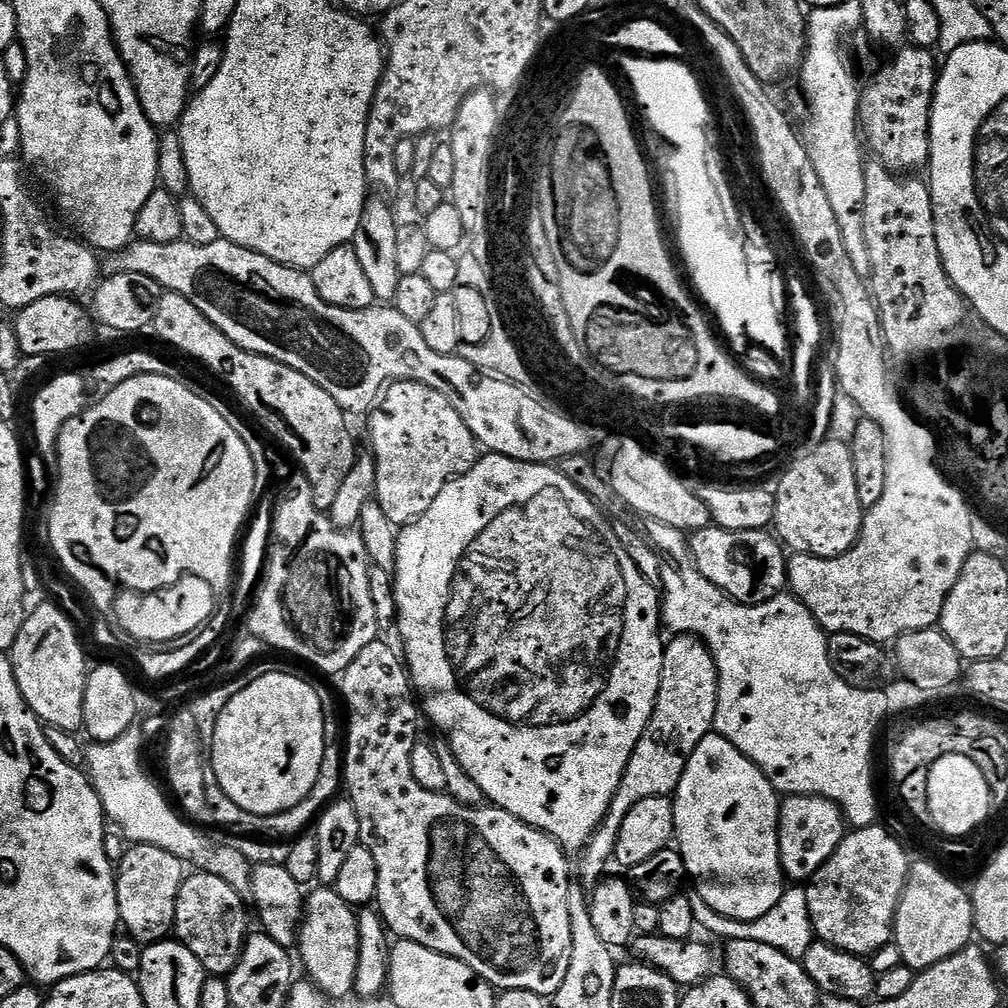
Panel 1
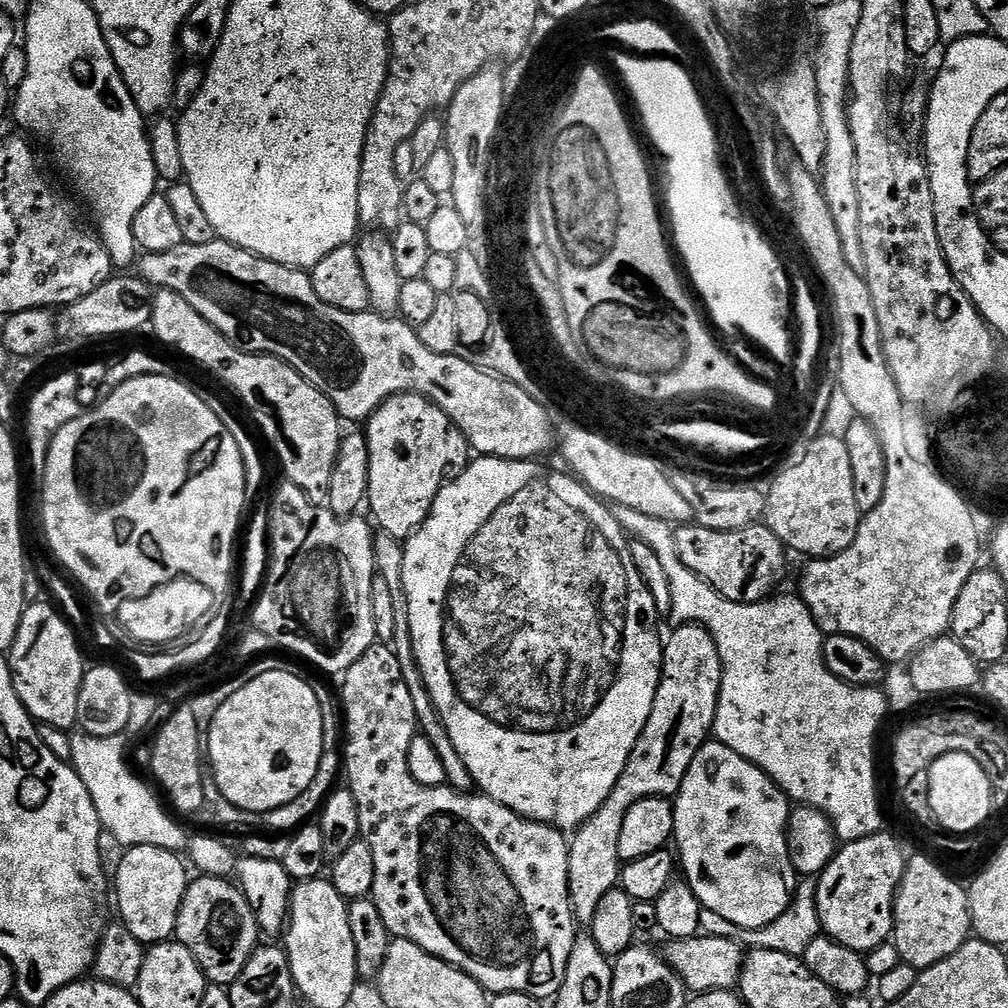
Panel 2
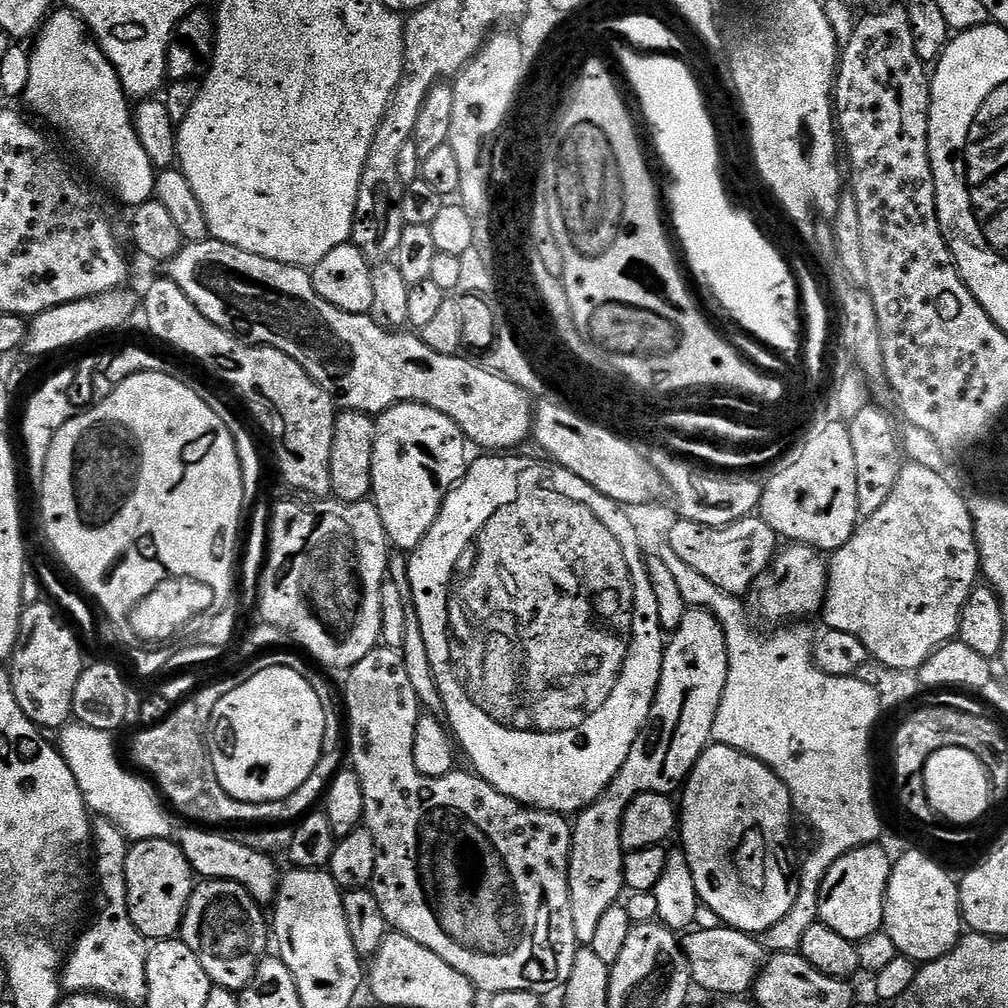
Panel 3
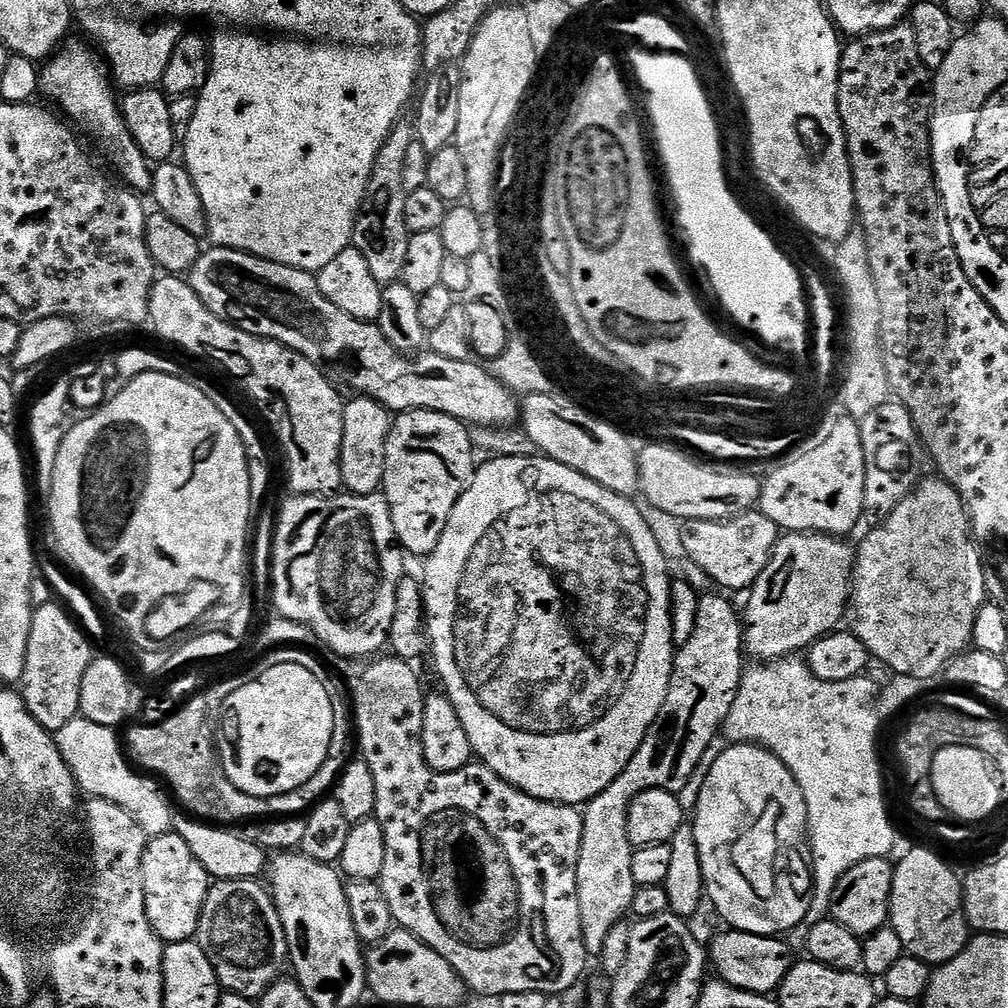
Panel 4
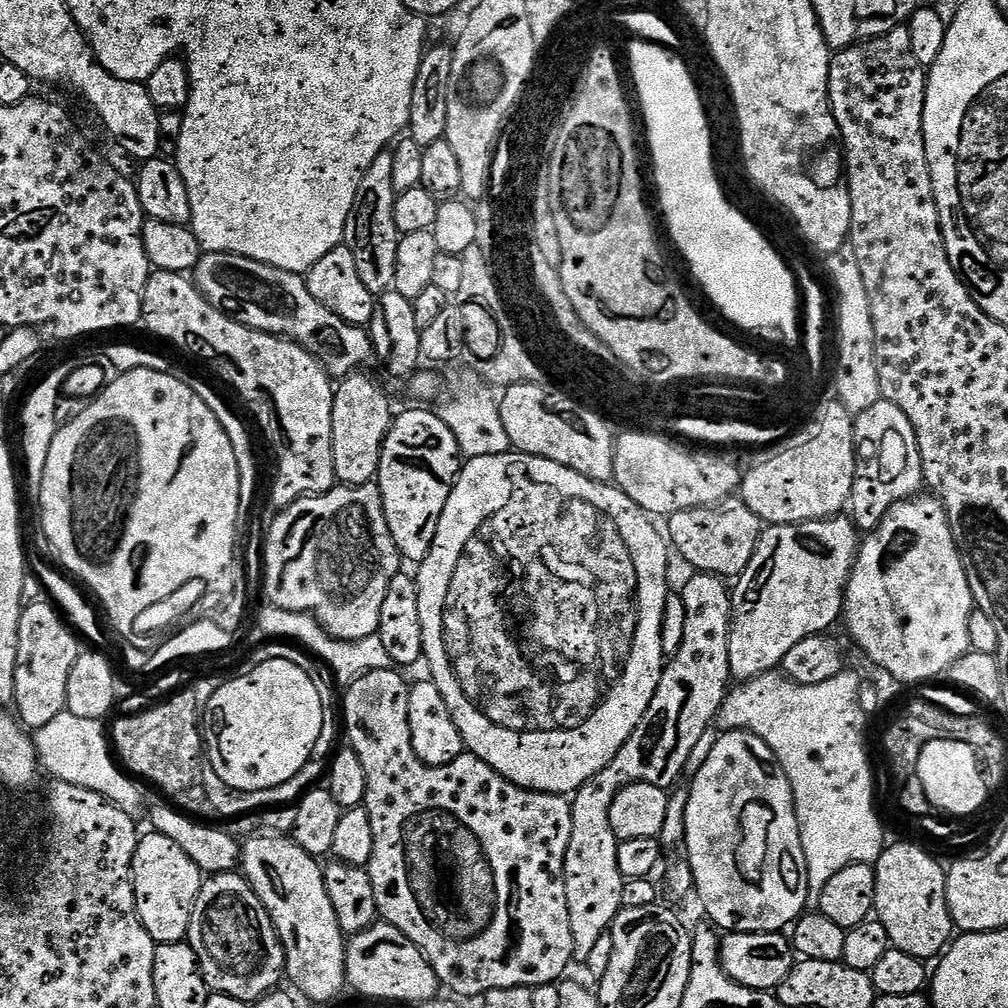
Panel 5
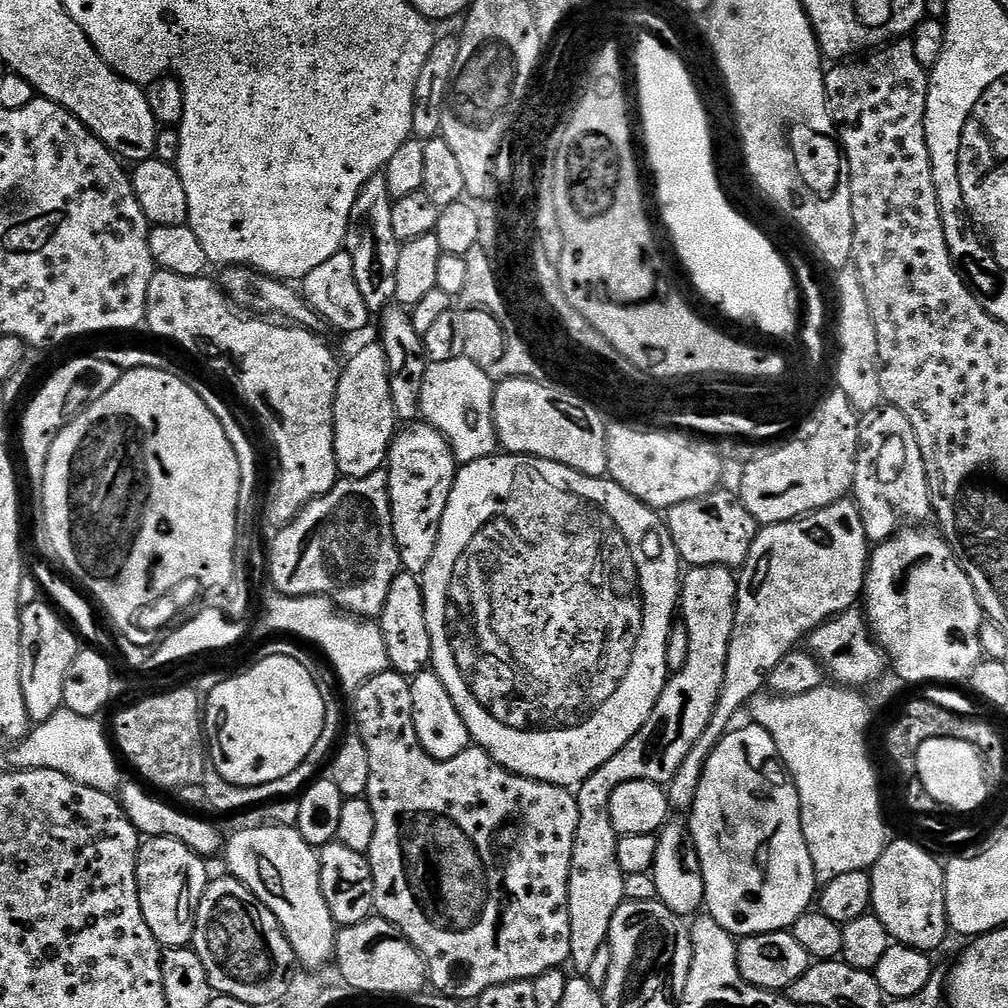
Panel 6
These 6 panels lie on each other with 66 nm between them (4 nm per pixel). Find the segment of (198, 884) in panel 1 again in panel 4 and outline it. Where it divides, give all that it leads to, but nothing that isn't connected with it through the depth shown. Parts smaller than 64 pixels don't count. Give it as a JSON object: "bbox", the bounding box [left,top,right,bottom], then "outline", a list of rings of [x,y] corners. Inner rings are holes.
{"bbox":[195,880,270,994],"outline":[[[218,880],[205,891],[195,921],[195,947],[210,972],[212,967],[211,975],[214,980],[216,975],[224,990],[232,994],[249,994],[252,991],[259,994],[270,982],[269,977],[260,976],[259,972],[268,952],[270,956],[270,928],[266,920],[264,924],[255,902],[240,888],[243,887],[237,881]]]}

